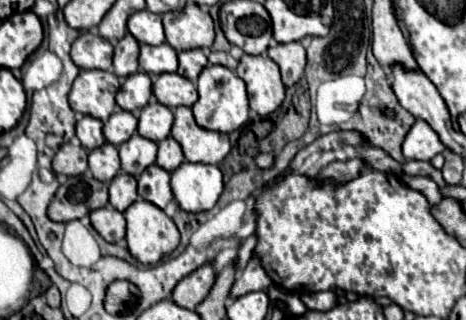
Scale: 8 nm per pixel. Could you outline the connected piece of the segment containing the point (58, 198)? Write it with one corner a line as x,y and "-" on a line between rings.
85,172
81,176
71,176
65,184
59,186
47,214
53,222
69,222
89,216
89,212
107,206
107,202
109,186
93,180
91,172

